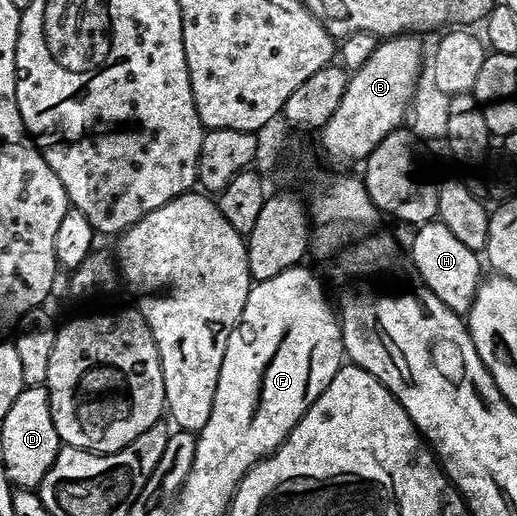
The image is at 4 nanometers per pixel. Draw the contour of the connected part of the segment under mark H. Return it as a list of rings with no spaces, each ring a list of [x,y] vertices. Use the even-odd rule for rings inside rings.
[[[441,221],[423,223],[418,227],[416,241],[408,248],[408,258],[417,271],[424,285],[448,305],[456,314],[465,316],[469,312],[472,301],[476,297],[476,289],[481,285],[484,278],[483,260],[479,252],[468,249],[460,240],[449,231],[448,225]]]

